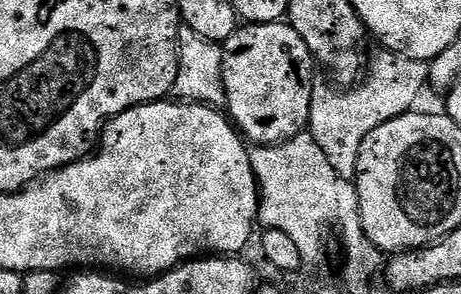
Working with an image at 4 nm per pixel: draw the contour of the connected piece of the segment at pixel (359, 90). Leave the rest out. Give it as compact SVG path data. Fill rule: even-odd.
M386 48L379 52L367 62L363 80L351 87L337 87L328 79L316 79L312 83L308 132L325 151L335 170L348 180L356 176L362 139L366 139L374 127L382 127L382 123L390 123L390 119L413 112L415 105L412 104L428 85L429 62L410 59Z

